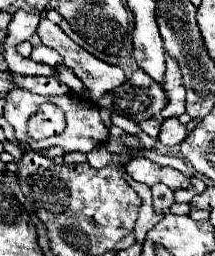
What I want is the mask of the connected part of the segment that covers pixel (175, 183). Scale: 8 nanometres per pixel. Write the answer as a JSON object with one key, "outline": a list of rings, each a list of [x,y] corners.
{"outline":[[[133,159],[129,161],[129,165],[125,167],[127,173],[139,181],[139,183],[145,183],[145,185],[155,185],[155,183],[165,183],[167,187],[171,189],[177,189],[177,187],[189,187],[189,179],[171,169],[171,167],[163,167],[163,165],[157,165],[149,159]]]}

